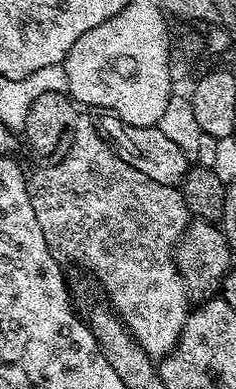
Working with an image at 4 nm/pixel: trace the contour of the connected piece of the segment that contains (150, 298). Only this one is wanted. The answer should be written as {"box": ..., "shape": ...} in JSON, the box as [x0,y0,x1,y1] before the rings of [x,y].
{"box":[27,116,189,360],"shape":[[[81,116],[75,125],[75,135],[73,136],[73,144],[69,148],[69,152],[63,158],[52,161],[50,164],[43,164],[39,171],[34,175],[30,175],[27,183],[27,191],[29,192],[29,200],[33,204],[33,212],[37,212],[37,224],[41,224],[41,232],[45,232],[45,244],[49,244],[51,253],[59,259],[60,263],[76,262],[79,266],[84,266],[93,277],[99,281],[99,286],[104,290],[106,301],[112,310],[119,315],[119,319],[124,322],[131,330],[131,335],[139,342],[141,348],[145,350],[152,360],[162,360],[174,350],[175,345],[179,343],[181,332],[187,323],[187,315],[189,313],[189,305],[187,306],[187,298],[189,299],[189,291],[187,285],[183,283],[183,277],[179,275],[179,270],[175,266],[175,248],[179,245],[179,239],[183,237],[189,225],[189,215],[187,205],[183,199],[182,189],[174,186],[166,186],[165,184],[157,184],[157,180],[149,180],[149,176],[145,176],[141,172],[137,172],[137,168],[133,168],[133,164],[126,157],[123,158],[99,135],[99,130],[93,123],[87,119],[87,116]]]}

